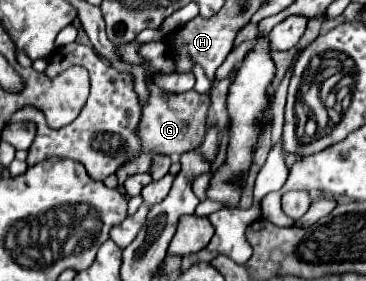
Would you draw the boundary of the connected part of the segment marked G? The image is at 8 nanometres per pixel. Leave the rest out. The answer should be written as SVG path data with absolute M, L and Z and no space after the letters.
M147 78L149 82L149 90L151 90L151 98L147 102L147 106L143 108L143 118L139 124L139 132L143 138L143 154L139 158L135 158L135 162L127 162L127 166L121 166L117 172L119 178L119 186L123 186L123 182L141 172L147 170L151 164L151 156L153 154L183 154L187 150L193 150L195 146L201 144L203 134L207 130L205 126L205 118L207 118L207 110L209 110L209 96L207 94L197 94L195 90L189 90L185 94L165 94L161 92L151 78Z

